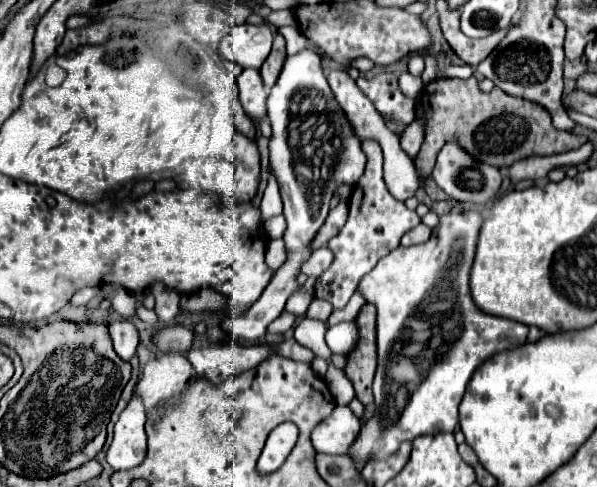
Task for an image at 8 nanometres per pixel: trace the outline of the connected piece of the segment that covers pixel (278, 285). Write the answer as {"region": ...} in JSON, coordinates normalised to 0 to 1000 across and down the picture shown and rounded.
{"region":[[[509,103],[496,115],[479,119],[472,152],[449,197],[449,246],[456,255],[456,283],[449,296],[452,349],[466,370],[476,411],[476,444],[482,452],[482,468],[476,476],[482,530],[462,554],[439,608],[405,653],[382,649],[375,657],[375,669],[409,698],[439,694],[446,686],[446,669],[472,645],[479,616],[506,595],[496,571],[503,563],[503,546],[523,522],[523,493],[549,444],[553,411],[563,398],[563,386],[573,378],[596,382],[613,341],[606,292],[596,279],[580,234],[570,230],[549,164],[539,152],[536,119],[523,103]]]}

